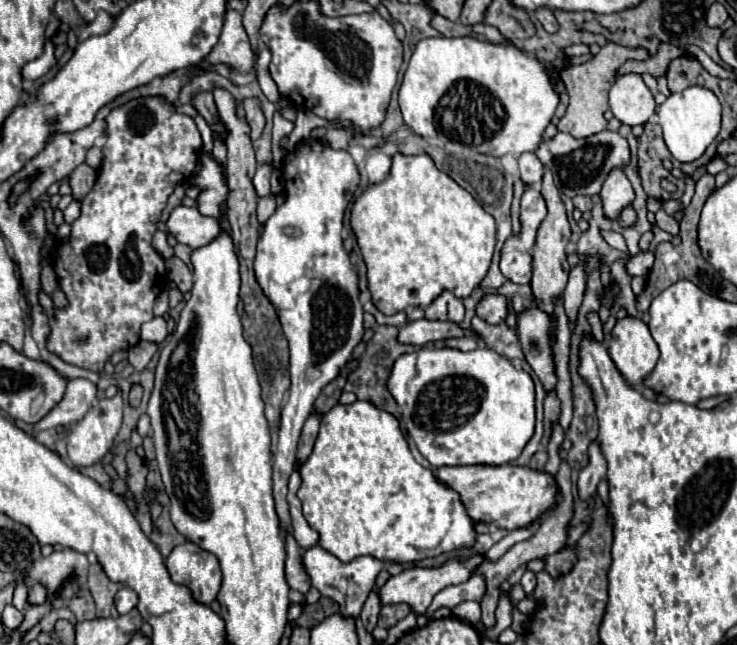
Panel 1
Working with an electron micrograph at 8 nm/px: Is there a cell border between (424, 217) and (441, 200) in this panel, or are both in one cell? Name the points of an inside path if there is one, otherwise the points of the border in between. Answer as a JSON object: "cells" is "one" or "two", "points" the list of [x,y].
{"cells":"one","points":[[436,214]]}

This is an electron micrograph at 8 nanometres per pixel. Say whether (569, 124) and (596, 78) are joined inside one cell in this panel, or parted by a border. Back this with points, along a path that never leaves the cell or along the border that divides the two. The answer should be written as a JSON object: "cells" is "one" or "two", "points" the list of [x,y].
{"cells":"one","points":[[584,101]]}

